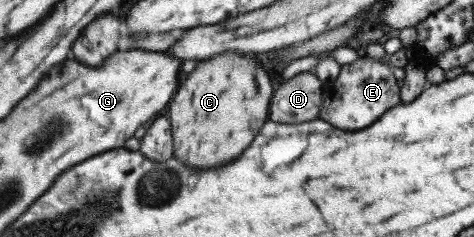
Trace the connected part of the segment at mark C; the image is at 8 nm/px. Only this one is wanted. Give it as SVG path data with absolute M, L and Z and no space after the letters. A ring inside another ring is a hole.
M225 50L198 61L168 104L171 156L195 168L222 166L238 158L266 120L273 94L267 72L246 52Z

